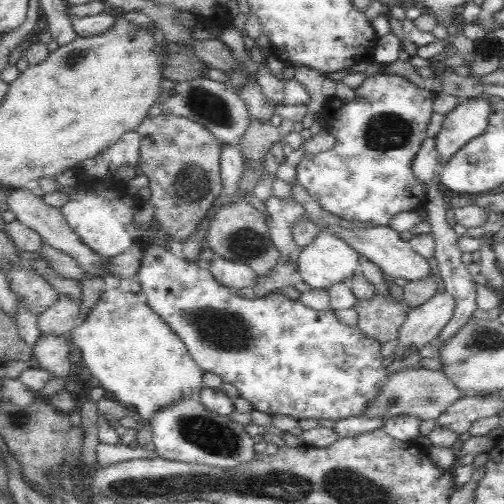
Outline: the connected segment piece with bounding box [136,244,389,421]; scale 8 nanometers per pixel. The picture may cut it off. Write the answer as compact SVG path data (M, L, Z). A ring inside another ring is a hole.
M161 245L142 247L136 274L148 307L180 338L196 365L204 373L216 374L223 383L234 384L239 396L246 398L254 411L286 414L298 421L302 418L338 421L360 415L366 402L388 382L380 356L381 343L362 334L357 326L341 324L330 308L313 310L279 292L262 298L242 298L238 292L222 286L208 266L190 263Z

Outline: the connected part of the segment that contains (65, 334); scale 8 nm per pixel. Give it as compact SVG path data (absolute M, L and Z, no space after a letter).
M60 295L58 302L37 318L37 328L42 336L68 340L79 318L79 306L70 298Z

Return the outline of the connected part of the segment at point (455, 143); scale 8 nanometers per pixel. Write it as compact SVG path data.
M475 97L461 100L454 107L446 114L440 130L434 136L439 169L473 138L484 134L489 115L493 112L490 102Z

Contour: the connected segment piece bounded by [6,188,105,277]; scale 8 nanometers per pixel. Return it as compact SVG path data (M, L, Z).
M26 188L20 190L8 189L6 194L8 194L6 202L8 203L9 210L16 214L16 220L20 221L24 226L36 230L43 238L44 244L74 257L88 274L92 274L92 276L105 276L104 272L98 269L100 264L102 264L102 257L96 255L90 247L80 240L80 237L68 226L64 215L58 207L48 205L43 201L43 197L33 195Z

